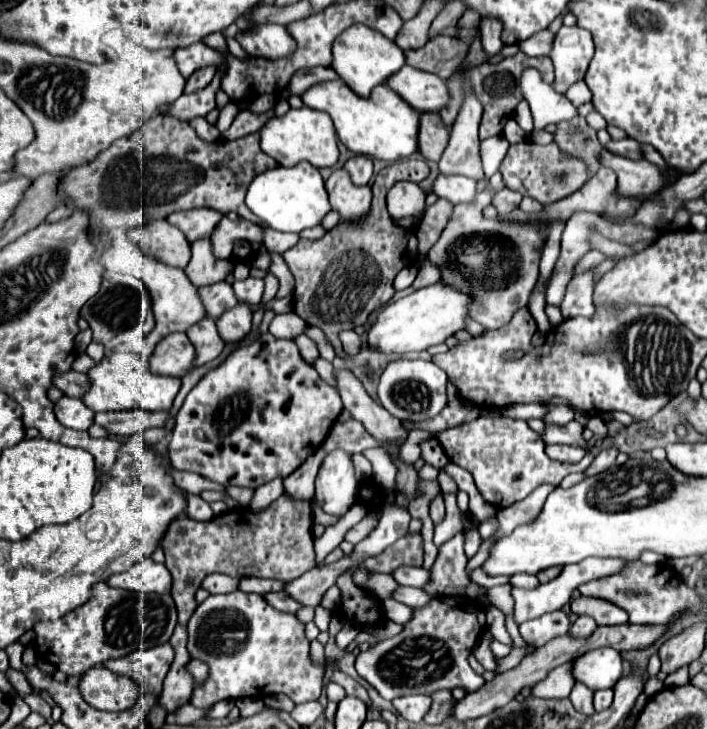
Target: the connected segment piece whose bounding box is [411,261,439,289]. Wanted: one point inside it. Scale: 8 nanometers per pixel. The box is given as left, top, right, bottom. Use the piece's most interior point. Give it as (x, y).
(427, 274)

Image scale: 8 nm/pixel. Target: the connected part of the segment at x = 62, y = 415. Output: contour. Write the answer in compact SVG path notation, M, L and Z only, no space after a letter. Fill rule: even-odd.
M63 395L57 403L55 403L55 417L61 425L69 427L69 429L77 429L77 431L87 431L93 425L93 411L89 411L89 407L85 407L85 403L81 399L73 399Z

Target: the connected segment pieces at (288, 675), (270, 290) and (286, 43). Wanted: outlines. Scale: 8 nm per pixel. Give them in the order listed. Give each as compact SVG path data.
M233 591L225 595L209 595L189 619L189 655L201 659L209 665L209 679L205 685L197 687L191 695L191 705L209 707L221 699L239 699L239 697L257 697L265 699L269 695L285 693L295 703L317 701L323 689L325 669L313 667L309 661L309 641L305 637L305 625L293 615L283 611L273 611L263 599L263 595Z
M270 272L267 273L267 275L264 277L264 293L262 297L262 302L264 304L267 304L270 300L272 300L278 291L279 288L279 282L277 278Z
M257 25L235 37L251 57L287 59L295 53L297 43L283 25Z

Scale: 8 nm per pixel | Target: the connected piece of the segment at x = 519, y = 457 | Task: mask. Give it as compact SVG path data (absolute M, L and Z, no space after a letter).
M503 415L479 417L475 421L443 429L435 433L435 437L441 443L447 457L473 475L483 499L497 509L509 507L525 499L533 489L537 489L543 483L557 487L569 473L585 471L585 467L589 467L595 457L593 453L587 453L579 463L553 461L545 455L545 443L541 441L539 433L529 429L525 421L517 421Z

